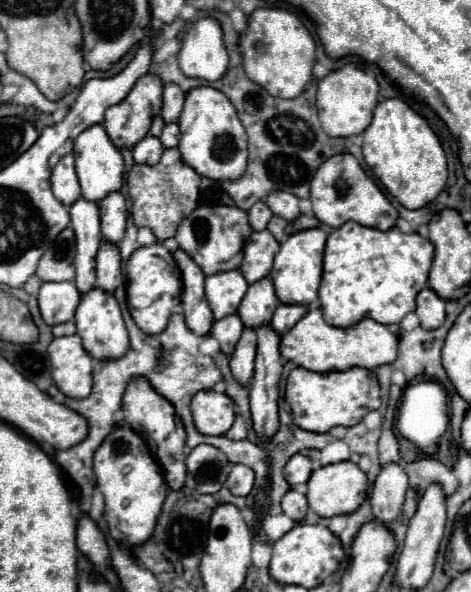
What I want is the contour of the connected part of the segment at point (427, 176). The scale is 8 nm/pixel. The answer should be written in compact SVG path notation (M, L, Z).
M397 97L377 103L371 125L363 131L363 157L383 187L407 209L425 207L447 183L447 157L439 138L419 113Z

